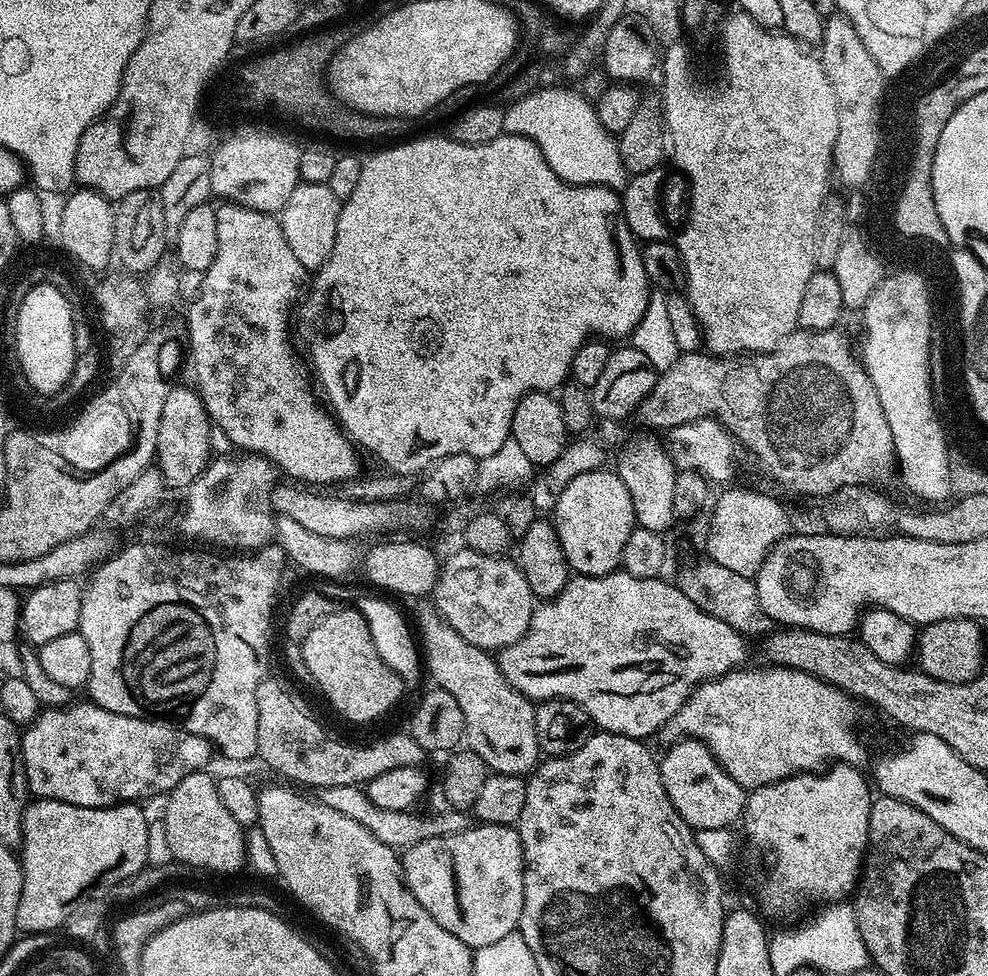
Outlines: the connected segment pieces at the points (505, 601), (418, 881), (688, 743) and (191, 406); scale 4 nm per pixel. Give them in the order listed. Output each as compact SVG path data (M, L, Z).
M460 546L449 560L441 563L440 576L436 580L434 607L440 617L454 626L466 642L485 650L510 647L530 626L534 607L530 582L526 582L519 563L508 558L504 554L491 556Z
M477 823L465 832L426 838L403 849L402 875L404 885L418 898L422 910L426 910L442 930L450 930L454 938L462 938L470 949L490 946L519 929L524 897L524 851L515 827Z
M685 738L675 741L665 756L659 757L662 786L666 786L666 794L670 794L670 802L674 802L674 810L682 814L682 818L693 830L718 830L732 828L743 817L744 804L748 800L748 792L714 758L712 751L700 740Z
M193 387L168 388L163 403L162 418L159 419L158 442L154 457L155 467L160 469L165 489L186 490L204 473L212 452L214 425L200 395Z

